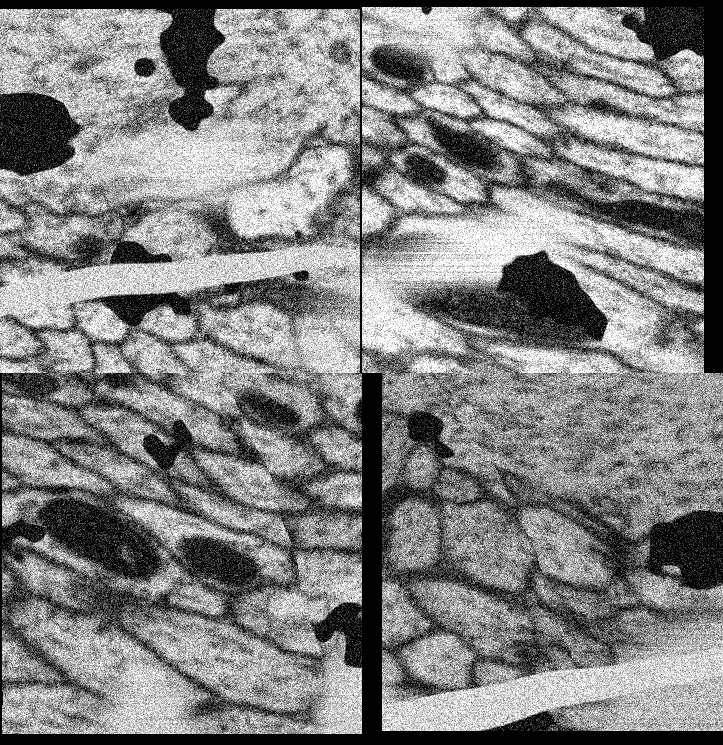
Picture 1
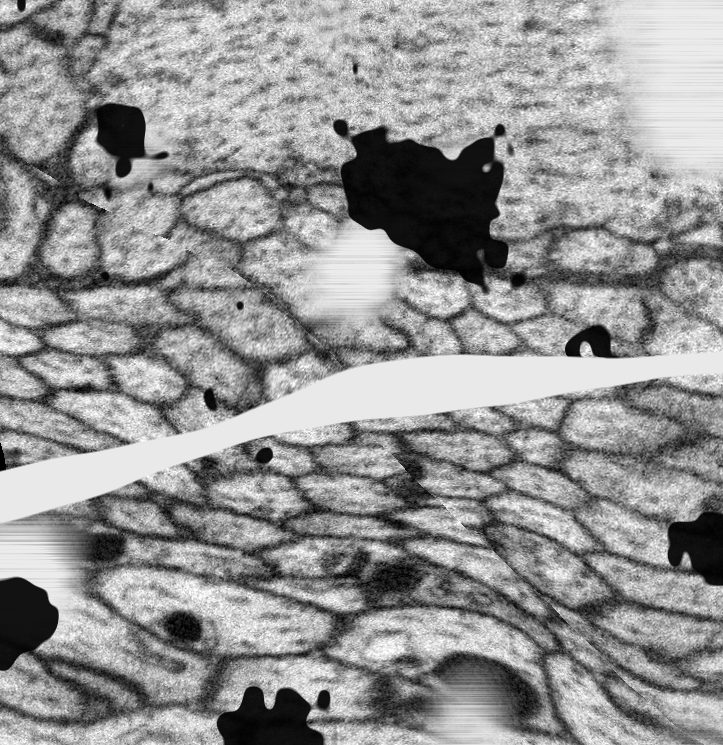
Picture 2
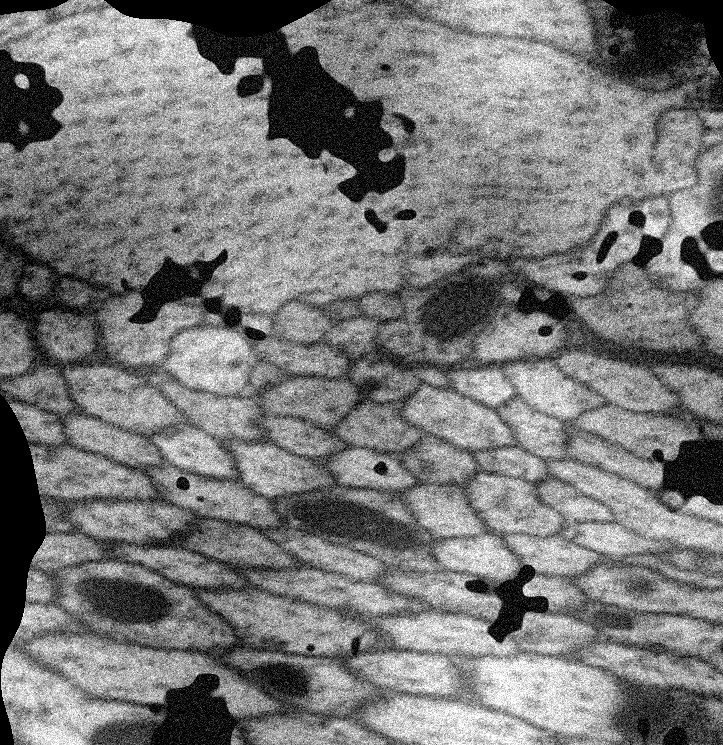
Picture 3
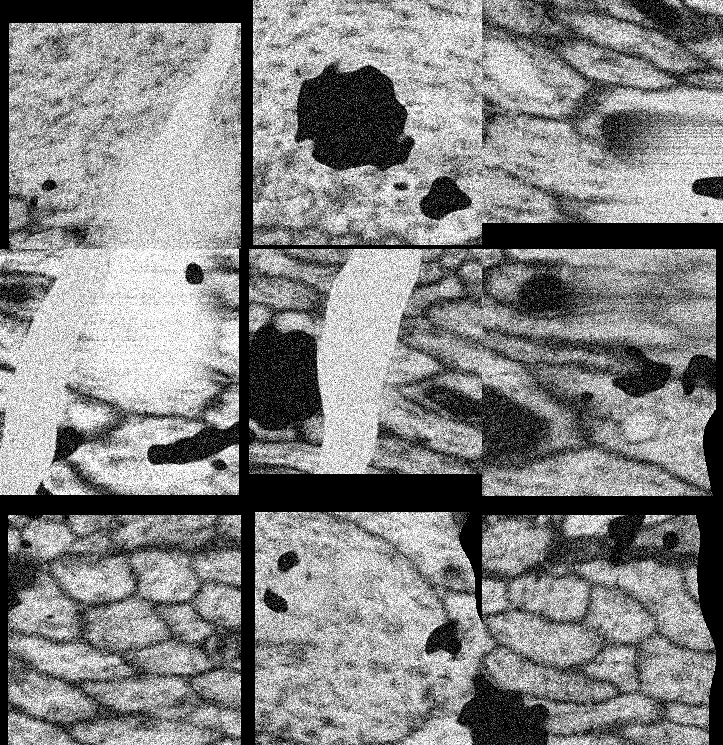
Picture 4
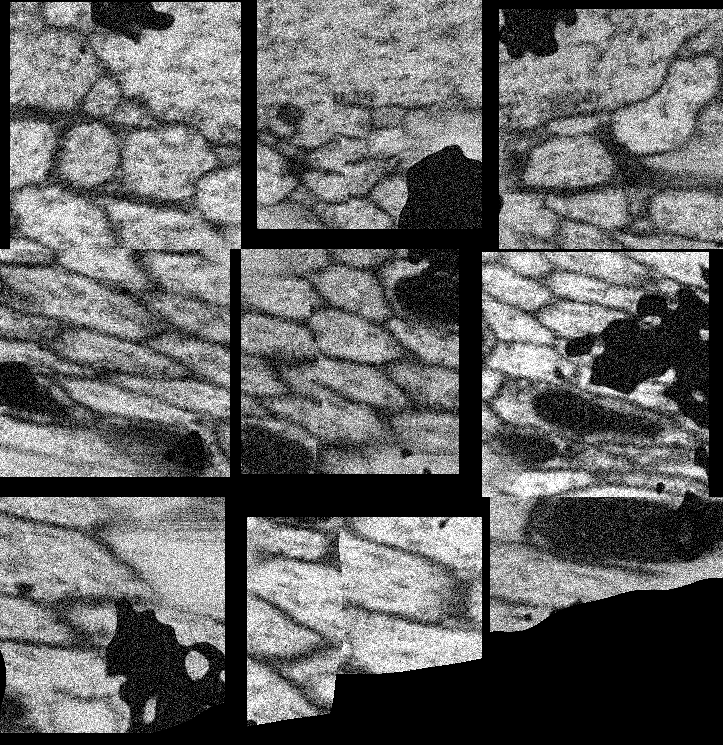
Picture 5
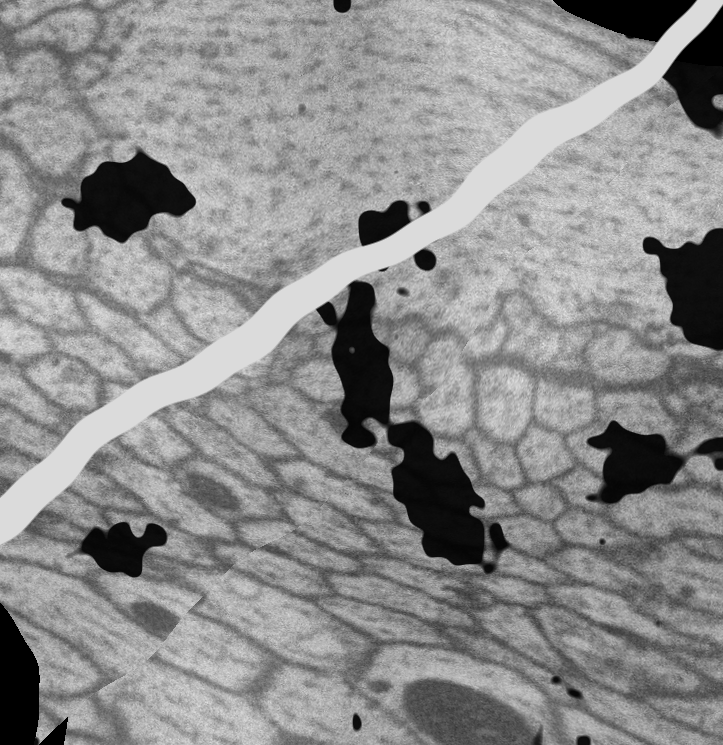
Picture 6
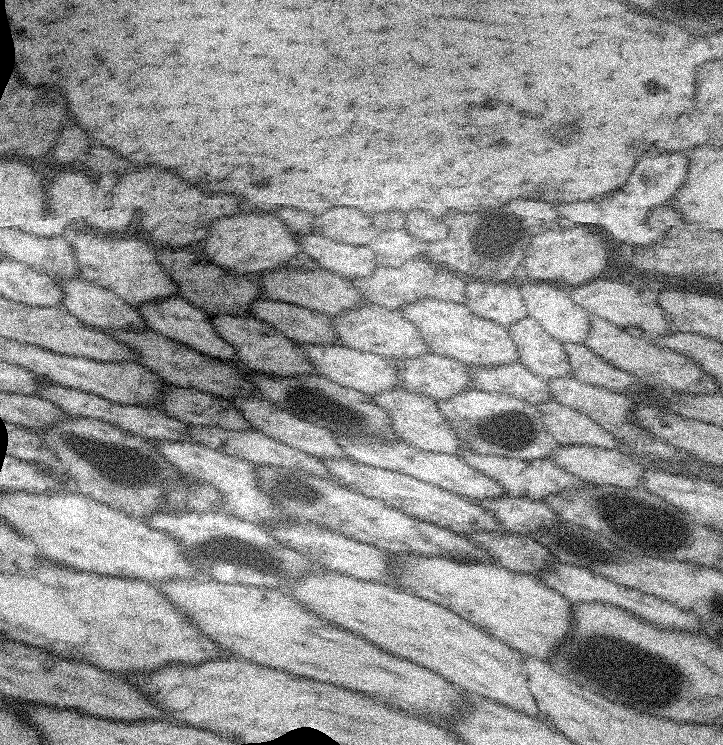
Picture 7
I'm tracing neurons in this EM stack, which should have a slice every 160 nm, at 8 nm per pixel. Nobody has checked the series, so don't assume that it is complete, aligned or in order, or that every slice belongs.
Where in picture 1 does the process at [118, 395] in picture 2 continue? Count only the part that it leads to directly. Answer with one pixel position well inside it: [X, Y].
[249, 483]

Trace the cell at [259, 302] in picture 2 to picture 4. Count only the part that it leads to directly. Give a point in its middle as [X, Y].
[463, 316]

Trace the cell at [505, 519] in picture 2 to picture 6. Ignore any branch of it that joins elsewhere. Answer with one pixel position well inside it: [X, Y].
[605, 608]

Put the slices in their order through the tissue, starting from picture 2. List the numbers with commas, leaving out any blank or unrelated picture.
2, 6, 4, 1, 5, 7, 3

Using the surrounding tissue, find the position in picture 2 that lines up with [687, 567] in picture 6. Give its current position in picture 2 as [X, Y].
[681, 490]

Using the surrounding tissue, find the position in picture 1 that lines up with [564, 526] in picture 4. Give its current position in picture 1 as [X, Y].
[248, 219]

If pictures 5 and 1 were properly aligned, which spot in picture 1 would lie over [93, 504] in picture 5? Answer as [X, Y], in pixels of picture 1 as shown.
[55, 594]

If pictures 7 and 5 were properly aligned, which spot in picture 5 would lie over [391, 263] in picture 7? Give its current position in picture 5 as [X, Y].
[383, 159]

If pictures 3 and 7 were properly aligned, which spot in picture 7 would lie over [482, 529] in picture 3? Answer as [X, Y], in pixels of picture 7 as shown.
[500, 457]

